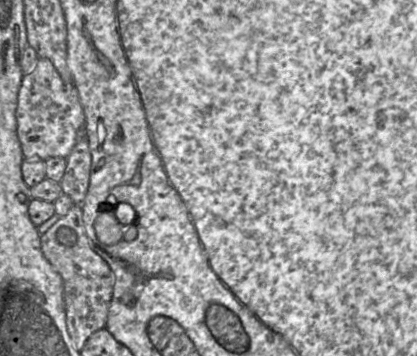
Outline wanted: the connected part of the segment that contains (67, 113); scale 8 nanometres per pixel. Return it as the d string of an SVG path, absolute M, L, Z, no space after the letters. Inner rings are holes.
M47 58L38 61L27 74L24 74L18 92L16 108L17 136L24 158L39 157L47 160L51 157L66 158L84 135L85 115L73 83L64 82Z

